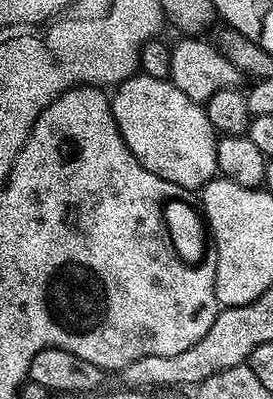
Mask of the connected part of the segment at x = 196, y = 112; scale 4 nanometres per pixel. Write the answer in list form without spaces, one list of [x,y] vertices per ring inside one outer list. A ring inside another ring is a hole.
[[[127,77],[111,94],[112,114],[118,131],[142,167],[186,191],[203,190],[217,176],[218,134],[206,115],[204,105],[182,95],[172,82],[160,77]]]

